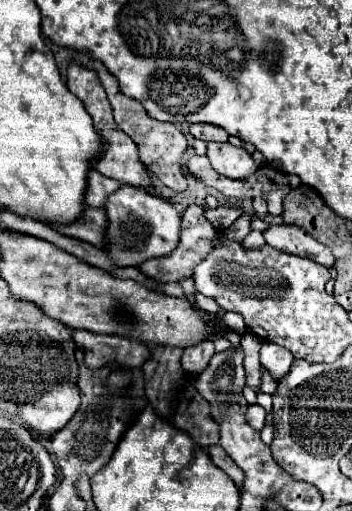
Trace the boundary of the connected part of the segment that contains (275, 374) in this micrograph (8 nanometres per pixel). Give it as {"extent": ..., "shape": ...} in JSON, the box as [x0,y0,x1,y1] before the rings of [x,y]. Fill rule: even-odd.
{"extent":[261,342,293,380],"shape":[[[263,342],[261,346],[261,366],[271,374],[273,380],[285,378],[293,362],[293,354],[287,348],[281,348],[273,342]]]}

